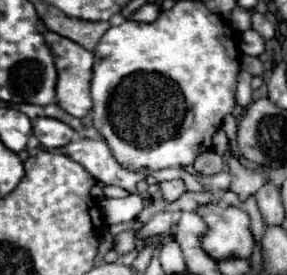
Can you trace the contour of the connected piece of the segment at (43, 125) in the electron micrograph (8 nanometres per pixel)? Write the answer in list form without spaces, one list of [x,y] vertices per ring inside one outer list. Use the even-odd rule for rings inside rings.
[[[36,118],[32,126],[34,126],[34,136],[48,150],[66,146],[66,142],[72,142],[76,138],[76,132],[68,124],[56,118]]]

